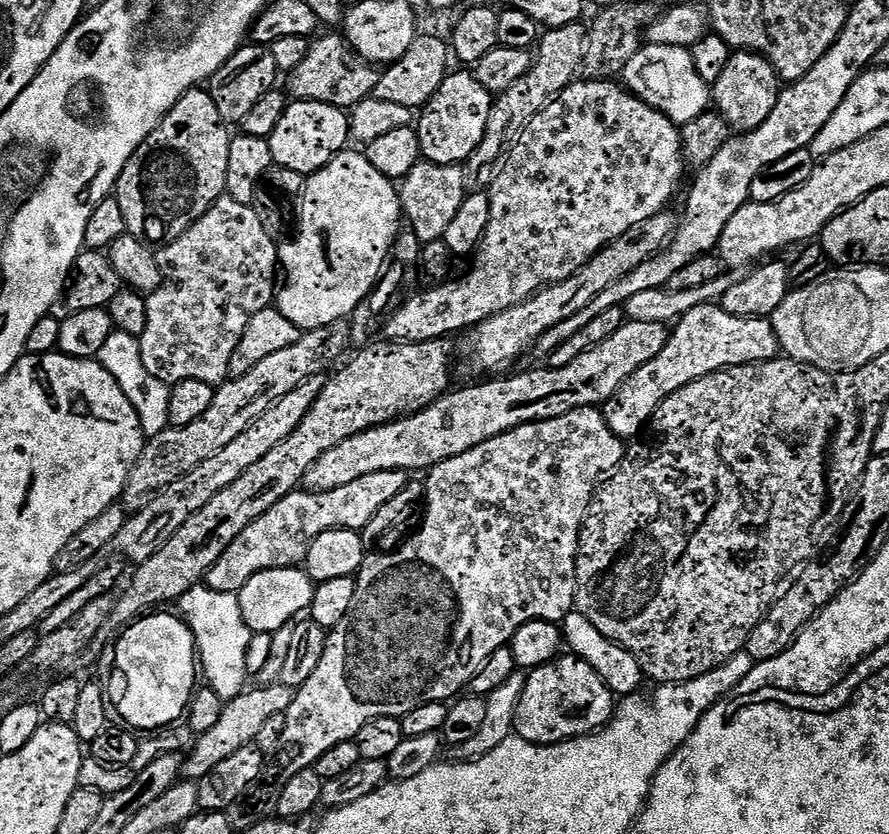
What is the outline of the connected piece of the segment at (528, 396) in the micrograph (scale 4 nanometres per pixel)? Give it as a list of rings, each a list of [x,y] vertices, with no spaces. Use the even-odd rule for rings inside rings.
[[[628,320],[606,342],[598,342],[590,351],[578,354],[570,366],[549,368],[541,366],[533,372],[520,372],[517,376],[504,374],[499,378],[488,378],[485,384],[472,384],[469,388],[449,391],[447,394],[429,404],[420,411],[411,413],[403,418],[392,420],[389,424],[380,424],[377,428],[368,428],[365,432],[354,434],[346,438],[346,442],[338,442],[331,450],[326,450],[310,470],[306,470],[303,487],[310,492],[329,492],[338,486],[346,486],[349,482],[358,482],[358,478],[366,478],[366,474],[379,472],[415,472],[423,473],[431,470],[437,464],[446,462],[450,458],[458,458],[458,454],[466,454],[466,450],[474,450],[474,446],[482,446],[482,442],[490,442],[490,438],[498,438],[498,434],[506,434],[523,424],[542,422],[550,418],[562,418],[562,414],[570,414],[570,410],[603,406],[613,394],[646,362],[654,362],[658,354],[666,346],[669,329],[658,322],[638,322]]]

